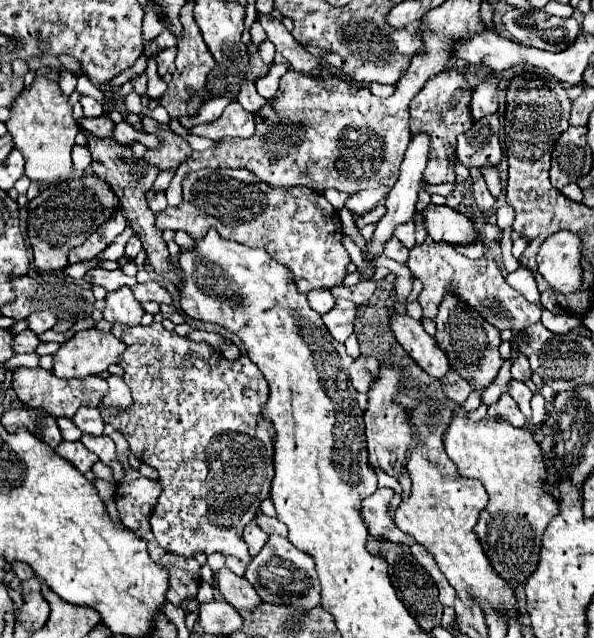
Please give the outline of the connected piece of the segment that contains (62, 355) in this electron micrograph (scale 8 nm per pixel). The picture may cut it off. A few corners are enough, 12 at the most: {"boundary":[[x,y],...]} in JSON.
{"boundary":[[100,330],[76,332],[54,354],[52,374],[100,374],[126,344]]}

